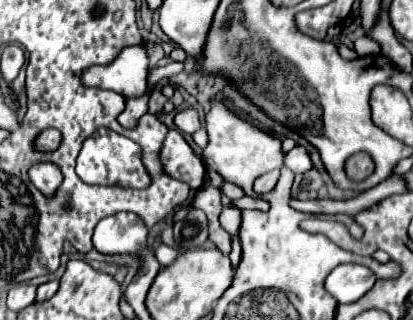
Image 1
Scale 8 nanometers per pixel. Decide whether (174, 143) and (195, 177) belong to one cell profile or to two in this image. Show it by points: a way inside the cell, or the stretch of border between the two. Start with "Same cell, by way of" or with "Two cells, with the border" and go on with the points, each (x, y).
Same cell, by way of (189, 160)

